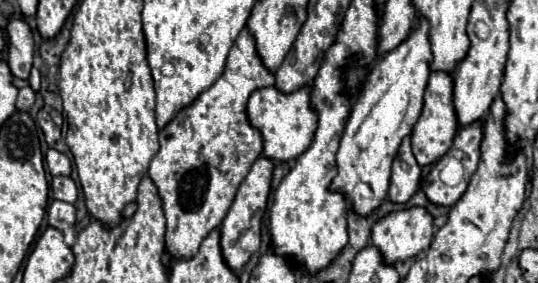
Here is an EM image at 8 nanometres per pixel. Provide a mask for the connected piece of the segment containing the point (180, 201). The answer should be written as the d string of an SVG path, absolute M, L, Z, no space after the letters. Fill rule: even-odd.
M244 27L238 35L236 43L230 49L226 69L220 75L220 79L206 89L190 107L182 109L162 131L160 131L160 151L152 159L148 177L158 189L158 195L162 199L162 209L166 215L166 253L172 261L176 259L190 259L196 255L200 243L208 237L212 229L216 229L222 219L226 217L234 195L244 181L248 169L252 163L262 155L262 135L258 129L254 129L246 117L246 101L252 91L260 87L272 87L274 75L264 67L260 61L254 39Z

